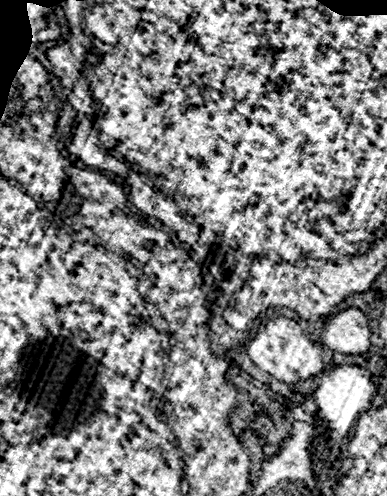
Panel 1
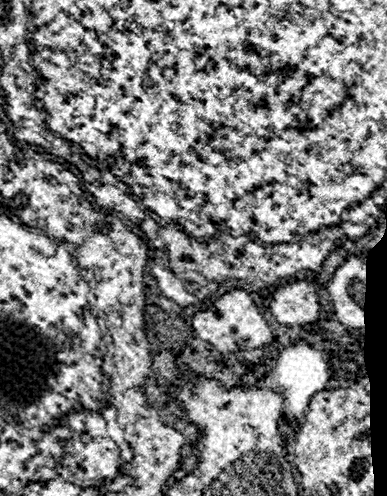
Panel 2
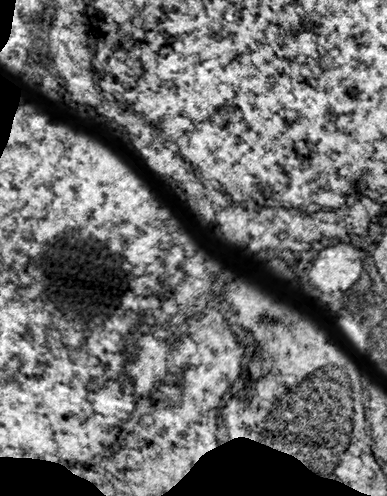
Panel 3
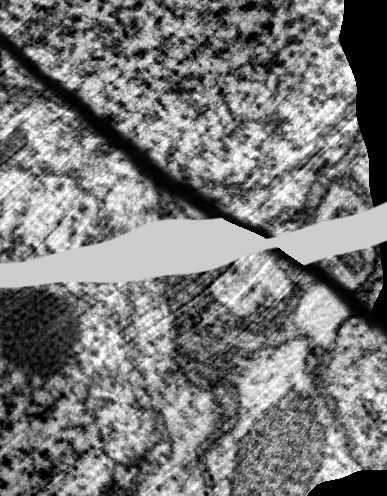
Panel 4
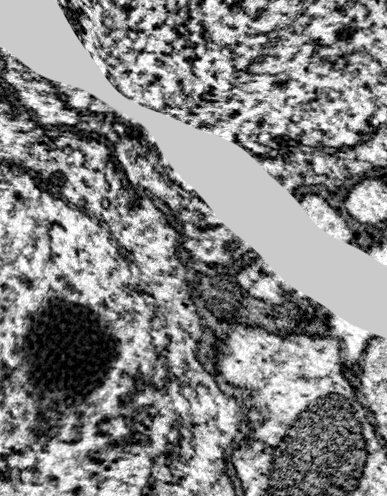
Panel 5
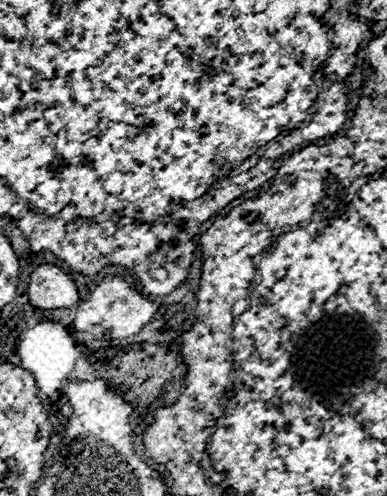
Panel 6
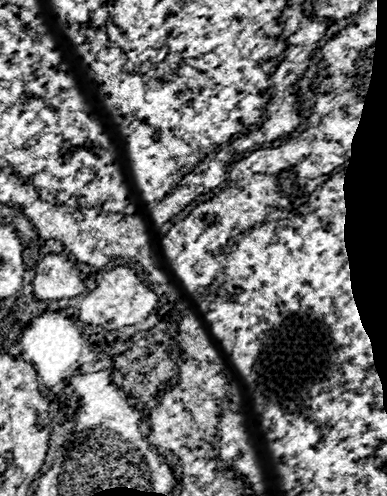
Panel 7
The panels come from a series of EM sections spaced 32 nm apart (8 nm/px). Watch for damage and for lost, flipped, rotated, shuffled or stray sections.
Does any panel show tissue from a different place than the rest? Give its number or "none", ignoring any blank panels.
none

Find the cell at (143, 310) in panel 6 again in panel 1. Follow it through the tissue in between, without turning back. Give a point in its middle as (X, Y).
(281, 350)

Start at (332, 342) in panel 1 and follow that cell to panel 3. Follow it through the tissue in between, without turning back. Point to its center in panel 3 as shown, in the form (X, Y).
(336, 269)

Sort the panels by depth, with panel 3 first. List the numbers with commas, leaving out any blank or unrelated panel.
3, 5, 2, 4, 6, 7, 1

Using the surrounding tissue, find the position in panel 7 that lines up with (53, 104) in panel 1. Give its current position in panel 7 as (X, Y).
(312, 81)

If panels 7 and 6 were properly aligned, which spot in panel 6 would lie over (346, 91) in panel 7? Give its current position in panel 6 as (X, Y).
(386, 93)

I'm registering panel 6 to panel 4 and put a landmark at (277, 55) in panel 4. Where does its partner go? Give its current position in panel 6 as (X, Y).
(48, 99)

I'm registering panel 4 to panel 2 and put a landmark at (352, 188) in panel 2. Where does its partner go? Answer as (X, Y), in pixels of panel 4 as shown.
(327, 112)

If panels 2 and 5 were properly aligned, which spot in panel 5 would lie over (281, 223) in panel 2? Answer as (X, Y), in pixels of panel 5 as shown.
(345, 128)

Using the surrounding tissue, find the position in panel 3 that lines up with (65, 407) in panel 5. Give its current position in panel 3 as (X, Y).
(72, 329)

